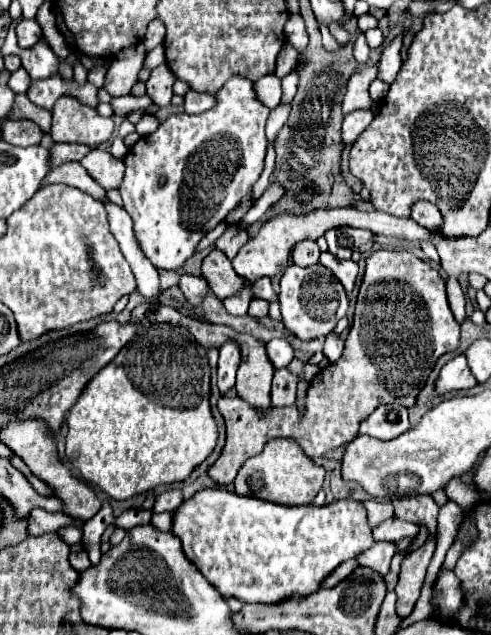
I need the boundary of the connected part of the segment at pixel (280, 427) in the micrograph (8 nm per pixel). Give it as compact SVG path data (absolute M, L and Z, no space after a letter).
M378 249L366 257L366 273L360 287L358 303L356 303L356 315L354 325L346 337L346 347L342 351L340 361L330 363L324 367L314 381L308 387L304 411L298 409L298 405L290 407L274 407L262 411L250 405L248 401L242 401L240 397L228 399L222 397L218 401L218 409L224 415L226 421L226 447L218 461L212 465L208 475L216 479L220 485L232 485L238 469L244 465L246 459L258 455L266 441L276 437L292 437L300 449L306 453L308 459L316 459L340 445L346 445L358 437L360 423L380 405L380 403L400 403L404 407L412 407L416 403L418 393L422 391L430 371L434 369L436 361L448 353L458 349L460 343L460 325L456 323L448 299L446 299L446 287L440 273L430 267L426 261L418 259L412 253L406 251L390 251L390 249Z

